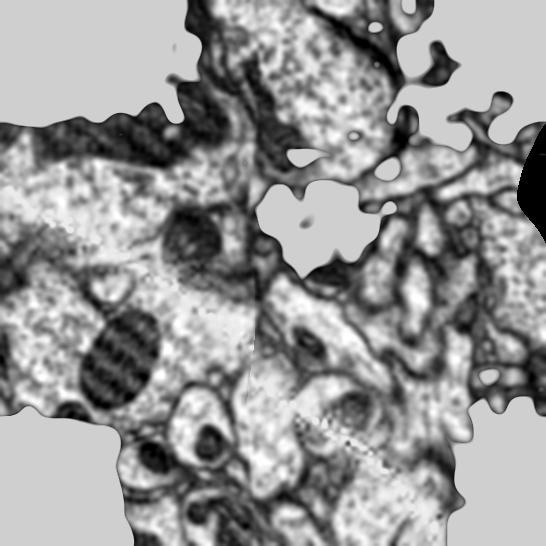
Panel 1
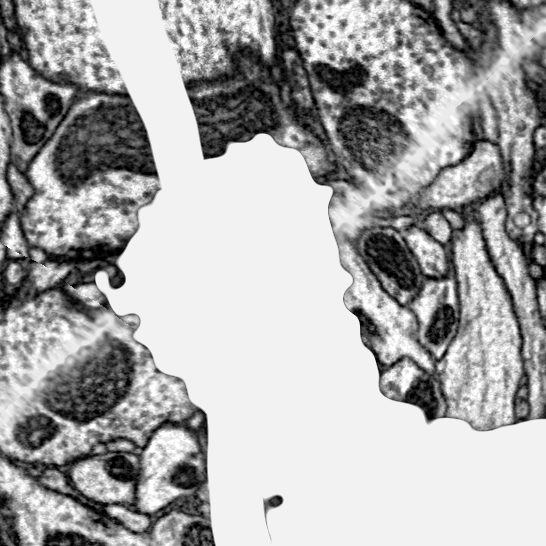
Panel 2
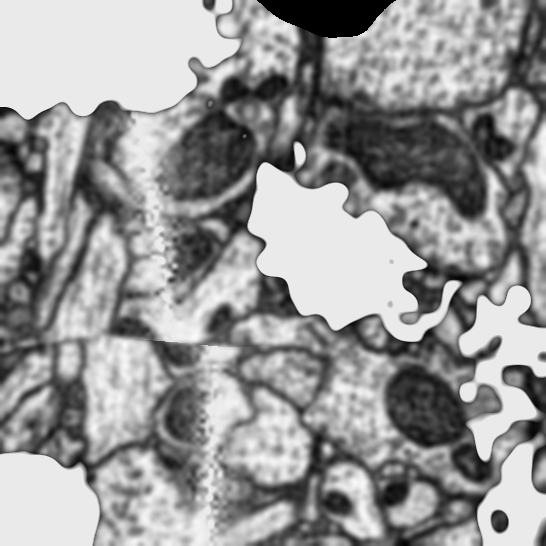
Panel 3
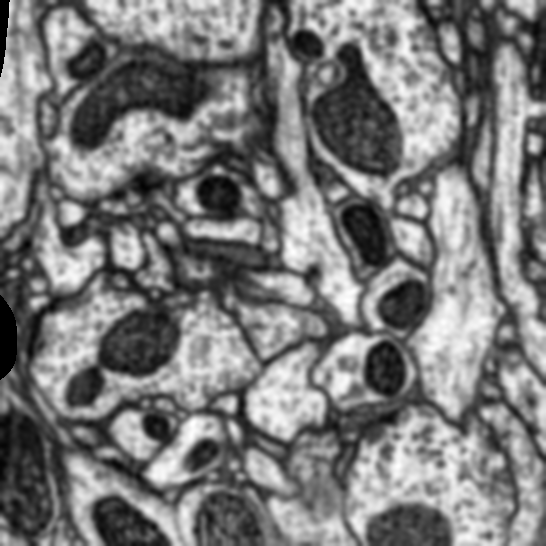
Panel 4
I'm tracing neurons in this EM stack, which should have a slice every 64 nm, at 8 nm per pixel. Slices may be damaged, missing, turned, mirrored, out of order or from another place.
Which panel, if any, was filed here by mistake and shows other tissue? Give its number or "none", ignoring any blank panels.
none

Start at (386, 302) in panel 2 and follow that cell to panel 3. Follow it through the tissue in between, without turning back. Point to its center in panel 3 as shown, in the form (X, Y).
(233, 289)

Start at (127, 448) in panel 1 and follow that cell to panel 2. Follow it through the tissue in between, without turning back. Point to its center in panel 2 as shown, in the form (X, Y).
(107, 479)

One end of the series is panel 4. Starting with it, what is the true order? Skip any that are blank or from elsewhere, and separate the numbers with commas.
4, 3, 2, 1

